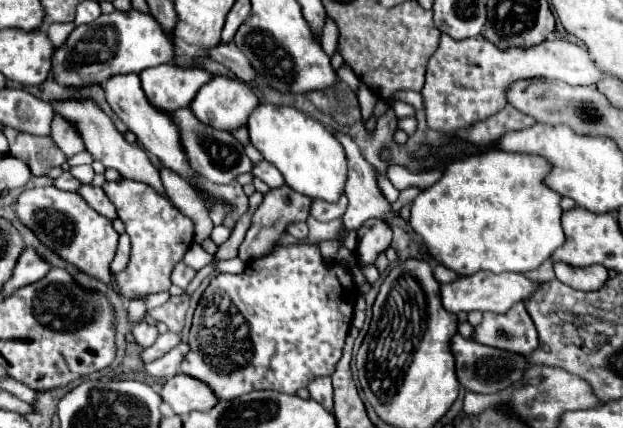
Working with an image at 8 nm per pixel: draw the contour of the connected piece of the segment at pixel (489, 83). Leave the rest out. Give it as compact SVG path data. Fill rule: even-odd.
M441 36L437 52L429 60L427 82L421 90L427 124L435 130L451 134L473 122L485 120L505 108L507 86L515 80L525 78L547 78L561 80L567 84L593 86L603 78L603 74L595 68L587 50L563 38L549 38L529 50L509 48L501 52L481 36L465 38L463 42L457 42L449 36Z

